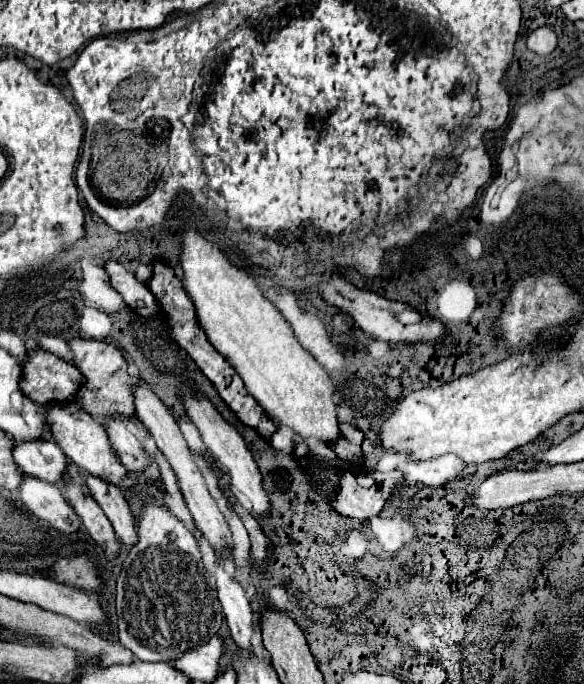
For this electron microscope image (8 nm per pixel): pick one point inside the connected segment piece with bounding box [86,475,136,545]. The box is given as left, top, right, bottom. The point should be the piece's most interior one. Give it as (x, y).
(109, 497)

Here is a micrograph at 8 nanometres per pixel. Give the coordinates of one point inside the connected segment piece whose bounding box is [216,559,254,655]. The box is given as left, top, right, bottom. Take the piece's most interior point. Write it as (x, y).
(237, 608)

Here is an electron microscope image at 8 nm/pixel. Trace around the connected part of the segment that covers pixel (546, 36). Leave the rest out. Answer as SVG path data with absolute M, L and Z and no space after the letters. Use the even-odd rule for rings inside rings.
M538 27L528 37L528 49L536 51L538 55L548 55L556 47L556 35L548 27Z

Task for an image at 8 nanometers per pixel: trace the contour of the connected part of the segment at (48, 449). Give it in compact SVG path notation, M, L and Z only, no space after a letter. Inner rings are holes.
M40 437L32 441L14 441L12 457L26 475L56 485L60 483L60 477L68 463L62 449L48 437Z

